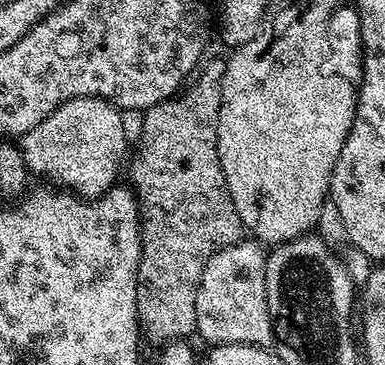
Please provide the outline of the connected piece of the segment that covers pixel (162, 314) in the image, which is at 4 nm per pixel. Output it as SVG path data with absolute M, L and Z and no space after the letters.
M220 66L209 67L197 79L194 87L186 86L184 90L173 96L156 103L148 108L141 116L141 138L136 140L137 152L132 152L131 162L127 167L127 175L133 178L131 190L137 200L139 218L141 220L141 263L137 267L137 321L139 331L156 345L164 345L170 339L185 339L194 334L197 326L197 314L195 313L195 297L197 287L201 284L201 274L205 263L214 255L220 247L226 247L231 243L239 243L243 238L243 228L239 221L239 213L235 213L235 201L231 201L231 193L227 189L227 181L223 177L223 169L219 161L219 149L217 148L217 118L219 117L219 105L221 104L221 77L223 71Z

